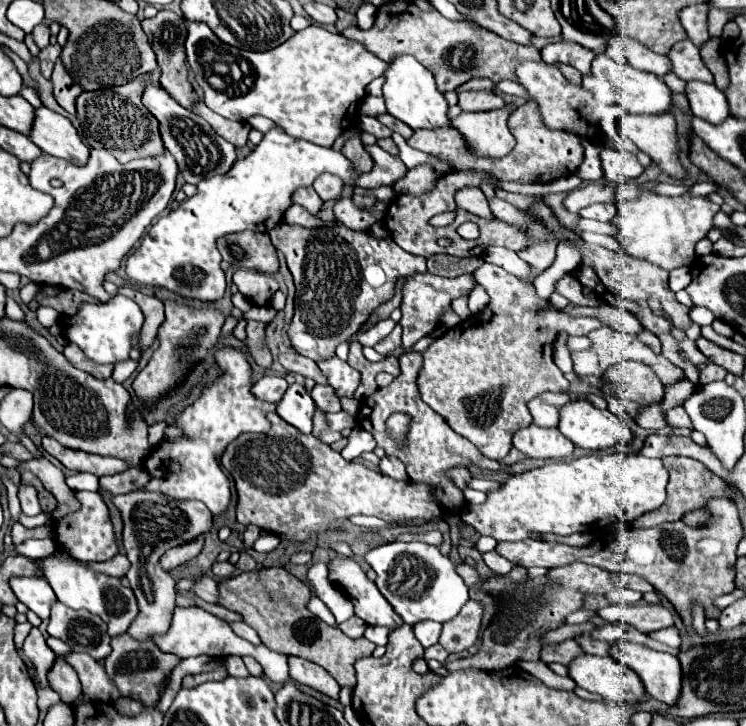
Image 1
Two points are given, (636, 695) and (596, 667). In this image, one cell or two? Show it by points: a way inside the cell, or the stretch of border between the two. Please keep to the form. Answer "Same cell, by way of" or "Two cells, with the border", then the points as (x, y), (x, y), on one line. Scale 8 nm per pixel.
Same cell, by way of (636, 691), (603, 681)

